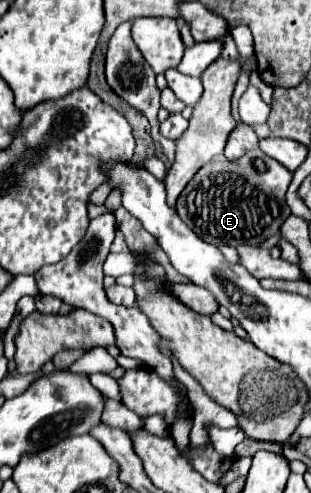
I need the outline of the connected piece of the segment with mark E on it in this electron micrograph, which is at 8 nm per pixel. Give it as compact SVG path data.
M259 148L247 152L245 156L241 156L235 162L217 158L217 160L211 160L209 164L205 164L203 168L199 168L197 174L189 180L189 184L177 198L177 214L201 240L205 240L213 246L223 246L223 244L259 246L259 244L263 244L263 240L277 234L281 224L291 214L289 206L285 204L285 194L287 194L291 178L293 178L293 174L289 170L285 170L285 166L281 166L277 160L263 154Z

